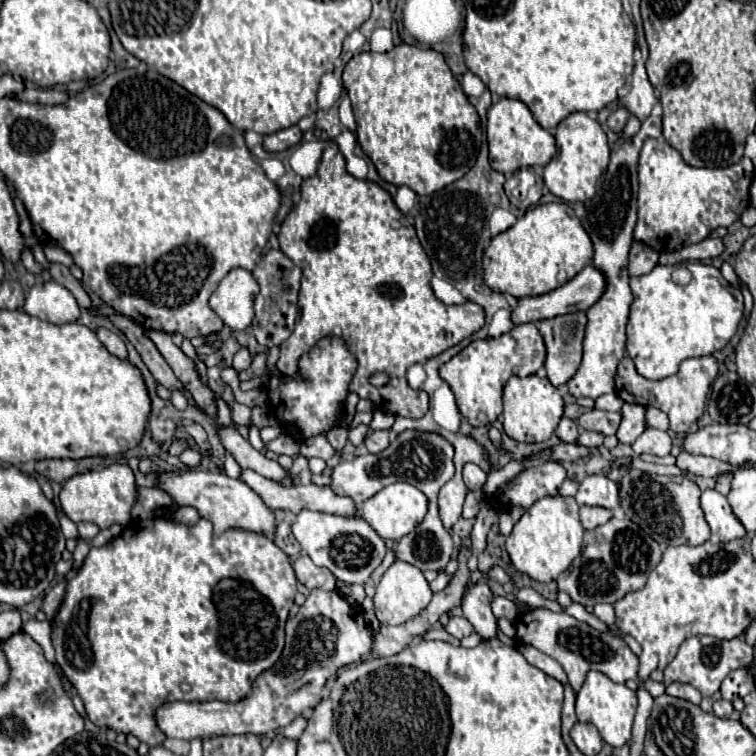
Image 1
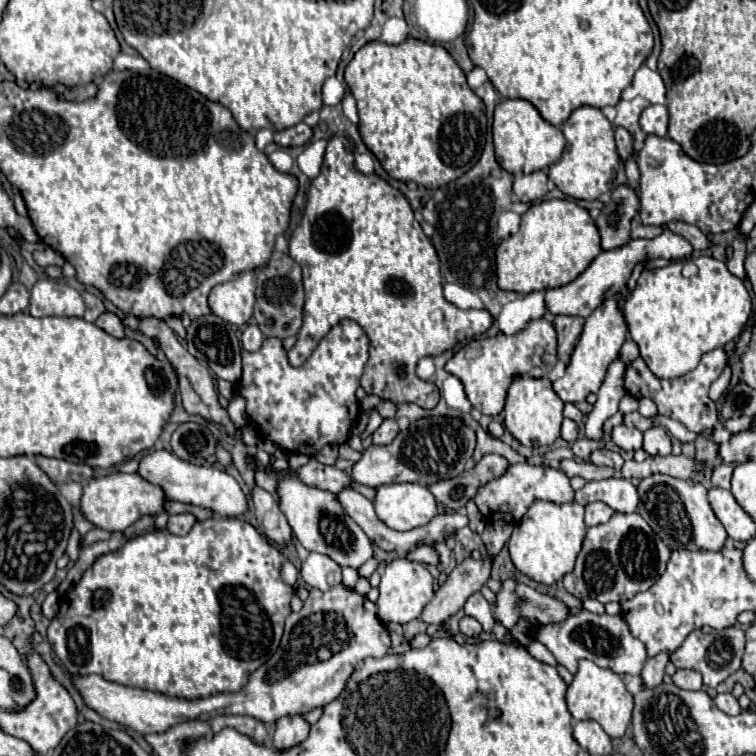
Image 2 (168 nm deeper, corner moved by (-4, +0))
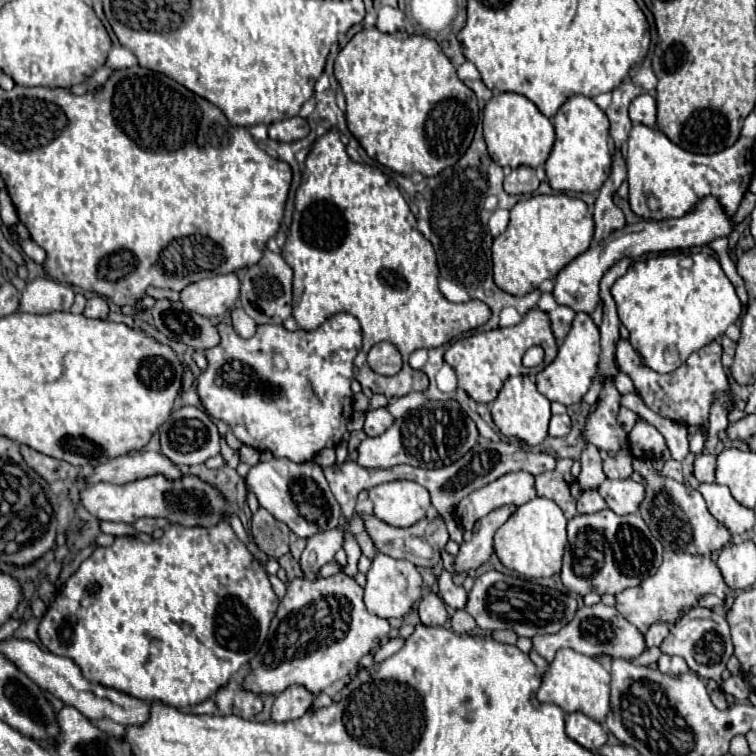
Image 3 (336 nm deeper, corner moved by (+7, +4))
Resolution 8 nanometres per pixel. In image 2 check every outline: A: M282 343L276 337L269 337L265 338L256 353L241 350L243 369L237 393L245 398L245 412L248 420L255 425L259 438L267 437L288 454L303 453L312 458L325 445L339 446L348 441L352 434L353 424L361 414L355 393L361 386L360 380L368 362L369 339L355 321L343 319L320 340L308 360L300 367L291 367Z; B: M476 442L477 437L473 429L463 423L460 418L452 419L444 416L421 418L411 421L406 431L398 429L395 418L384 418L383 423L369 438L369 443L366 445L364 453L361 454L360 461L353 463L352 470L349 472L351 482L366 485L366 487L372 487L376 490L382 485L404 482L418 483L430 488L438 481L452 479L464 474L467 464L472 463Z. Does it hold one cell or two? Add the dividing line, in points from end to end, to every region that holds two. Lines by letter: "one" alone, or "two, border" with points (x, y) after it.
A: one
B: two, border (399, 430), (389, 444), (369, 443)

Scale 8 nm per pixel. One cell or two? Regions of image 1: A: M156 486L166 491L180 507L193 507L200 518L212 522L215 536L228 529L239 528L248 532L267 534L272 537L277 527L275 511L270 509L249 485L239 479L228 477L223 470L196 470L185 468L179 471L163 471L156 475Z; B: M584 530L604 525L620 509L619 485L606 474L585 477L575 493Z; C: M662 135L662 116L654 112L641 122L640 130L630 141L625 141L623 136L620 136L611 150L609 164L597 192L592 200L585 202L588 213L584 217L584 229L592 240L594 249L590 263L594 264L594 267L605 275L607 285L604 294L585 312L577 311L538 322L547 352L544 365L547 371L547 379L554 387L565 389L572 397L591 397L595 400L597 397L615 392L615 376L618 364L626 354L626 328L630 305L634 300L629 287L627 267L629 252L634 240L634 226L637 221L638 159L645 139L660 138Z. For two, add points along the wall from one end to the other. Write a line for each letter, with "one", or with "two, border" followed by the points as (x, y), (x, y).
A: one
B: two, border (579, 506), (597, 505), (615, 511)
C: two, border (585, 312), (586, 321), (582, 340), (581, 360), (573, 375), (563, 386), (564, 388)

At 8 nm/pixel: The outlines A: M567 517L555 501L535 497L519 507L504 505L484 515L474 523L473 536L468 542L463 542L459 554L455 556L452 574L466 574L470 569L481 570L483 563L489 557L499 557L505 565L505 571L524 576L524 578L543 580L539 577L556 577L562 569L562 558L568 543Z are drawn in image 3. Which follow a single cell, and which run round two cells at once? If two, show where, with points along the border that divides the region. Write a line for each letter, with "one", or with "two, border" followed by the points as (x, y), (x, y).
A: two, border (515, 507), (493, 535), (494, 556)

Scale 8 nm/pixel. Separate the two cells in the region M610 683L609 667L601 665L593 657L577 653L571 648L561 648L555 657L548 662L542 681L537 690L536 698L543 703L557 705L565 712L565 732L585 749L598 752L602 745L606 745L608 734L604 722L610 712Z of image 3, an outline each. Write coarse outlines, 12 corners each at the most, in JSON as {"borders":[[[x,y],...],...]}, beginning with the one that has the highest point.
{"borders":[[[561,648],[536,698],[604,724],[609,667]],[[581,712],[565,714],[567,736],[598,752],[608,734],[601,722]]]}

